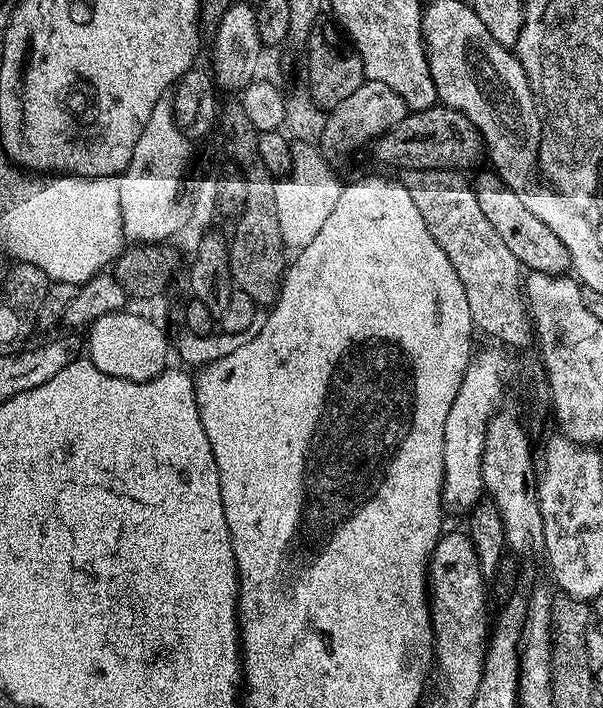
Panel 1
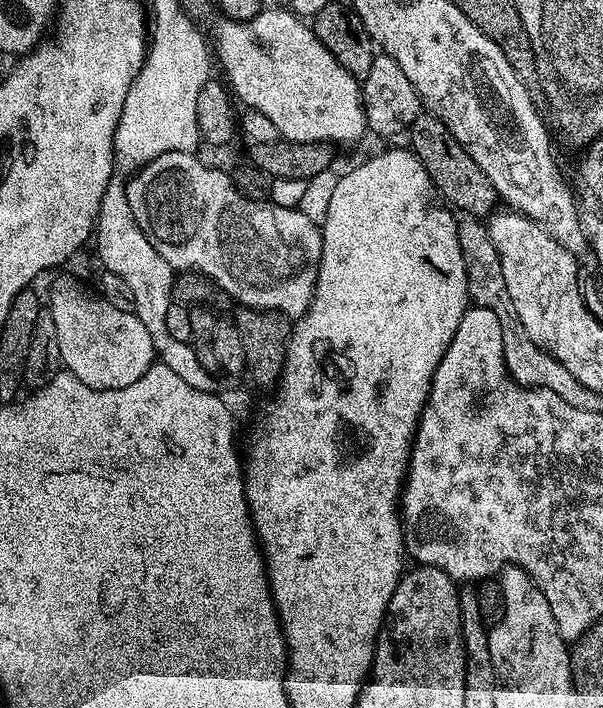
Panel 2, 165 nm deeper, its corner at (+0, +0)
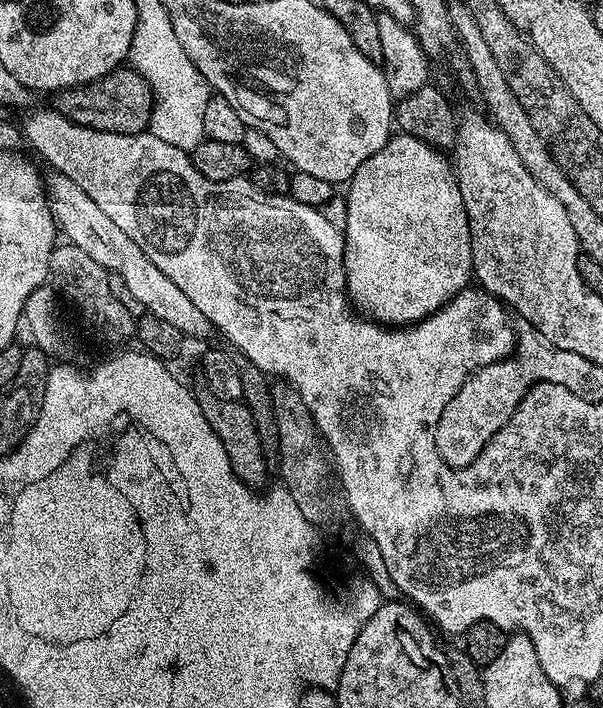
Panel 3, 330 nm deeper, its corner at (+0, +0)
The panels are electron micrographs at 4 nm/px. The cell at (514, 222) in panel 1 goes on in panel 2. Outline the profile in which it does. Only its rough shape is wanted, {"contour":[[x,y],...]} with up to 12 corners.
{"contour":[[433,112],[406,139],[437,193],[484,218],[497,207],[490,178]]}

